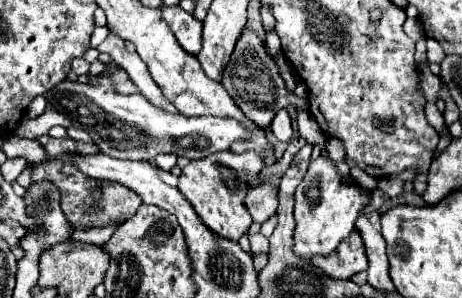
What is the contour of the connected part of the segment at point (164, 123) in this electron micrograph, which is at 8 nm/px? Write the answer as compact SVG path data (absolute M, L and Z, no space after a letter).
M108 72L100 76L98 86L64 80L46 94L46 100L48 102L42 116L20 122L16 128L20 138L40 138L48 134L52 126L84 128L104 154L122 160L154 160L158 154L176 154L198 160L218 150L228 150L230 144L240 138L248 138L248 132L230 118L184 116L180 112L172 114L154 106L138 92L130 96L116 94L112 90L112 82L108 82Z

